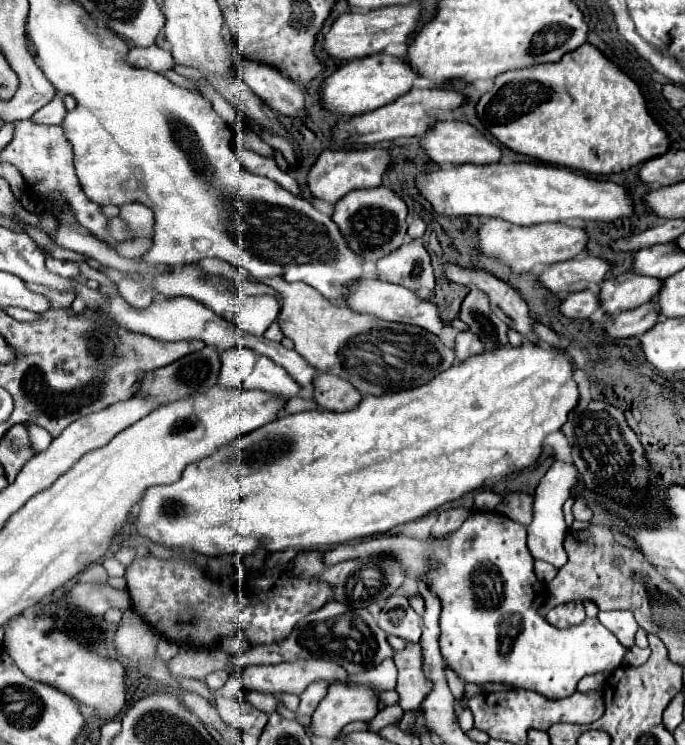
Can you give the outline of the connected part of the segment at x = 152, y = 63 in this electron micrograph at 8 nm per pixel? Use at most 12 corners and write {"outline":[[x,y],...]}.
{"outline":[[155,44],[131,48],[135,68],[167,72],[175,66],[169,50]]}

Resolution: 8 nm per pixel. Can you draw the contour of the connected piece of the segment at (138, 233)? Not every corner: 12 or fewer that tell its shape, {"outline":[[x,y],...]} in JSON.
{"outline":[[127,202],[119,218],[135,238],[151,240],[155,214],[149,206]]}

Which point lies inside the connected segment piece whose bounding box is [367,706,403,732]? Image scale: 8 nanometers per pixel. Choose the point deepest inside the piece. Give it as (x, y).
(387, 715)

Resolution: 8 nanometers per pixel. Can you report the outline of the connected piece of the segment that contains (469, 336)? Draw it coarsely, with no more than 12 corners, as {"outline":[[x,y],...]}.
{"outline":[[473,332],[455,340],[457,360],[483,354],[483,344]]}

